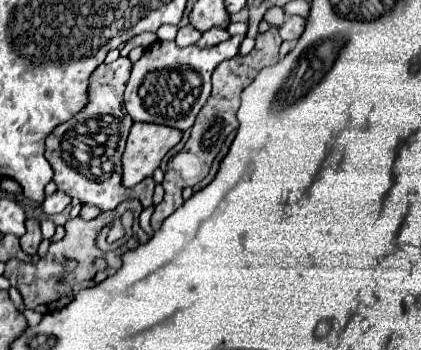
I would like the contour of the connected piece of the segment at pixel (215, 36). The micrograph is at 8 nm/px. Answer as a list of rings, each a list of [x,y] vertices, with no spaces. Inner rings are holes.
[[[210,29],[200,37],[200,41],[196,45],[198,47],[214,47],[226,39],[230,39],[230,33],[226,29]]]

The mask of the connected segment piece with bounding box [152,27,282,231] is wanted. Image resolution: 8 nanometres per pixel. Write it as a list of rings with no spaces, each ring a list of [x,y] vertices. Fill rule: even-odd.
[[[270,27],[270,31],[260,33],[256,37],[256,47],[252,49],[252,53],[248,53],[244,57],[236,55],[234,59],[228,59],[214,69],[214,73],[212,73],[212,95],[208,99],[208,105],[204,105],[204,109],[196,117],[196,123],[192,127],[192,135],[186,141],[184,149],[168,161],[168,169],[166,169],[166,175],[164,175],[164,181],[162,181],[166,195],[164,195],[164,201],[160,205],[156,205],[154,215],[152,215],[152,229],[154,231],[158,231],[164,223],[164,219],[168,215],[172,215],[184,203],[184,199],[182,199],[184,187],[194,187],[196,183],[200,183],[208,175],[212,161],[220,153],[226,137],[232,131],[238,129],[236,111],[240,107],[240,93],[254,81],[254,77],[264,67],[276,65],[280,61],[280,53],[278,53],[280,45],[282,45],[282,39],[278,35],[278,27]]]

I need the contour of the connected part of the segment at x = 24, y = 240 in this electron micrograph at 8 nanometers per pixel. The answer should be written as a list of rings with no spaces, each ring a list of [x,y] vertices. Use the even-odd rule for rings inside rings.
[[[28,219],[26,221],[26,233],[20,237],[20,245],[28,255],[36,255],[38,245],[42,241],[42,231],[40,231],[40,223],[36,219]]]

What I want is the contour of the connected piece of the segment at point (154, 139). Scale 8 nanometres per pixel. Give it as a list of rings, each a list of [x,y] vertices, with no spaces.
[[[134,123],[122,155],[122,185],[134,187],[146,177],[152,177],[154,169],[160,167],[164,155],[178,145],[182,133],[152,123]]]

